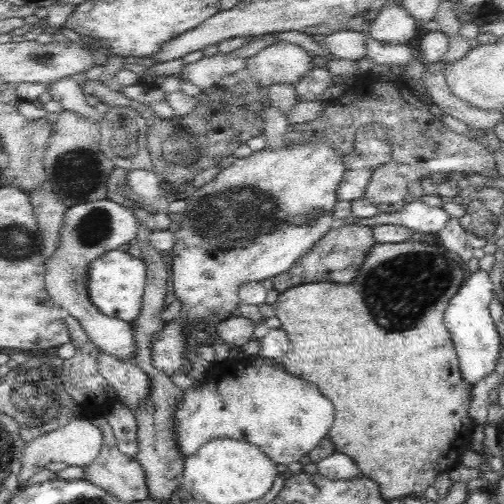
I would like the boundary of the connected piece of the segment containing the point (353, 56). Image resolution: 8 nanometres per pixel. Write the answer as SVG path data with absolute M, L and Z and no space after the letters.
M343 30L334 35L324 35L324 47L332 58L358 61L365 58L367 33Z

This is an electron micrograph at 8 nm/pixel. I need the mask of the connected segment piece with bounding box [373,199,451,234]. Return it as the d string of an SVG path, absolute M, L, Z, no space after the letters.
M409 199L406 206L396 212L379 212L373 223L392 224L408 227L408 229L422 234L439 233L448 224L451 217L441 208L432 208L424 202Z

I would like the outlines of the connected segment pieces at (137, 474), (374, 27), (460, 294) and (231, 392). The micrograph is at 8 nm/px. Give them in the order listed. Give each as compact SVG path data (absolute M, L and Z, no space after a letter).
M106 418L99 420L99 425L103 429L101 433L101 449L98 456L82 470L86 473L88 482L103 488L112 493L117 499L125 503L135 503L150 498L150 486L148 486L147 473L135 458L126 457L118 448L115 434Z
M388 4L382 8L382 12L376 16L371 24L368 34L382 43L406 45L420 29L420 25L414 17L403 8Z
M480 269L474 274L466 274L470 274L470 276L464 280L464 286L455 292L451 302L448 303L448 312L444 316L444 322L446 322L448 331L452 334L451 338L456 346L458 363L460 363L460 372L464 377L464 382L468 383L469 386L474 386L480 378L484 378L495 369L495 362L502 352L502 339L500 339L502 335L500 335L500 326L494 324L490 309L488 309L492 298L494 298L494 288L489 273Z
M264 360L256 361L251 366L234 368L230 377L230 382L192 385L183 390L173 414L173 435L184 458L214 437L234 437L236 440L246 440L258 445L277 465L289 465L298 462L304 454L309 454L328 434L328 428L334 420L332 402L326 396L320 396L320 392L316 392L312 384L304 384L304 379L288 374L280 362L272 364Z

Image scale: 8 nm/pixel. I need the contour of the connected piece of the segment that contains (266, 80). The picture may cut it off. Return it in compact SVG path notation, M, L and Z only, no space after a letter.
M279 40L262 48L254 58L246 59L244 66L252 70L252 78L262 86L276 83L290 83L295 86L316 68L311 58L300 44Z

